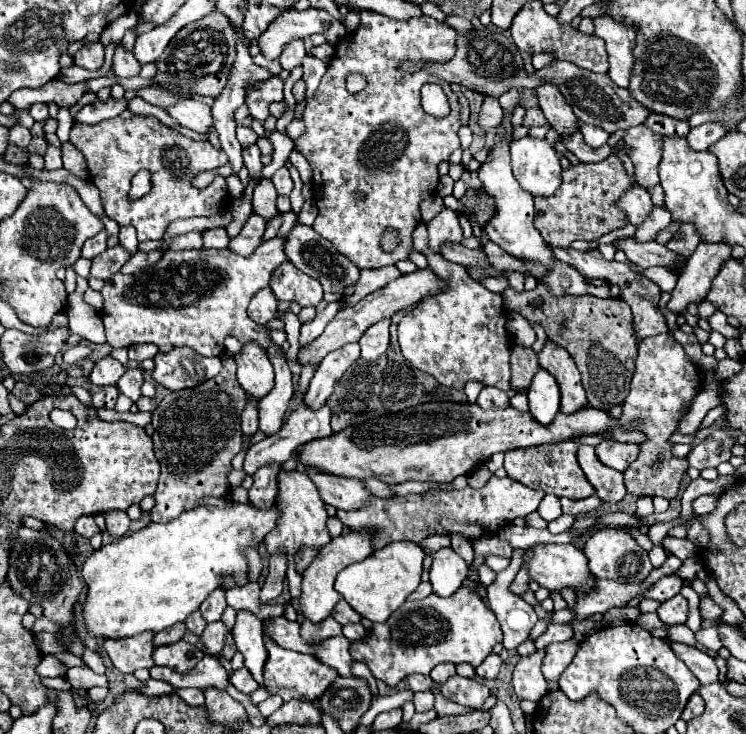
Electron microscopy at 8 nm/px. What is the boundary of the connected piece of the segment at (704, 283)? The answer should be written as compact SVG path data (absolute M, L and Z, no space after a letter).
M700 244L694 254L686 260L684 272L678 278L672 298L666 304L668 312L682 314L690 302L702 302L710 290L712 278L718 274L724 260L730 256L730 246L720 244Z

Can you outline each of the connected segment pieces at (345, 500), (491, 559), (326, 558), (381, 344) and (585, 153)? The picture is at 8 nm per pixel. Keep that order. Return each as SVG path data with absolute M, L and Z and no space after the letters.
M308 466L306 474L316 484L322 500L326 504L332 504L334 508L356 510L356 508L362 508L370 496L370 492L364 488L364 484L354 478L338 478L334 474L314 470L314 466Z
M488 556L488 558L484 560L484 564L498 574L498 572L502 572L504 568L508 568L510 560L508 560L508 558L500 558L500 556Z
M350 532L350 534L342 534L338 538L332 538L320 552L318 556L312 560L312 564L306 568L306 574L302 576L302 596L300 596L300 612L304 614L306 620L318 624L322 620L326 620L330 616L330 612L334 610L336 602L342 598L336 590L334 590L334 578L338 576L340 570L344 570L346 566L364 560L366 556L370 556L372 546L370 546L370 534L368 532Z
M390 318L376 322L366 330L366 334L360 338L360 348L362 348L362 358L364 360L378 360L386 350L388 350L388 340L390 340Z
M576 130L572 136L564 136L562 138L562 144L564 144L564 148L568 150L568 152L572 152L580 162L600 162L600 160L604 160L604 158L608 158L610 154L612 154L612 148L606 144L606 146L602 146L602 148L590 148L586 142L584 142L584 138L582 138L582 134L580 134L580 130Z

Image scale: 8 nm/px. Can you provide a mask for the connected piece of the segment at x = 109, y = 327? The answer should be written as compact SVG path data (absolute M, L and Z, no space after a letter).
M276 236L254 250L250 258L242 258L228 248L222 250L184 250L164 252L164 258L138 274L114 274L102 288L104 306L100 316L104 320L106 338L112 348L152 342L160 352L190 346L202 356L220 356L224 352L224 338L236 336L240 342L256 340L266 348L268 338L282 344L282 330L266 330L248 316L250 298L268 286L270 274L286 260L284 238Z

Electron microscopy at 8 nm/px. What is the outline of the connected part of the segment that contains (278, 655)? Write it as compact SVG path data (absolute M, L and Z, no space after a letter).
M264 638L264 642L266 642L266 648L268 648L268 662L264 666L264 684L258 686L258 690L254 690L250 694L254 704L260 704L262 700L270 698L270 696L280 696L284 702L288 702L292 698L312 702L318 696L322 696L324 690L330 686L330 682L334 682L334 678L338 676L338 672L334 668L326 666L324 662L314 658L312 654L308 656L308 654L284 650L284 648L276 646L270 638Z

